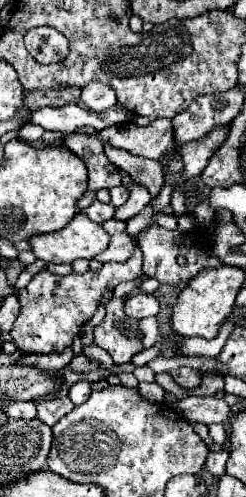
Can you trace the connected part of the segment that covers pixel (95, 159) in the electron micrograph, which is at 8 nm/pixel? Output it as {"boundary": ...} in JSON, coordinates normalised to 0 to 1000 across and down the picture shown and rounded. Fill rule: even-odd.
{"boundary":[[[285,268],[260,272],[260,292],[350,328],[366,384],[455,380],[472,372],[496,372],[480,336],[431,316],[423,292],[398,284],[390,272]]]}

